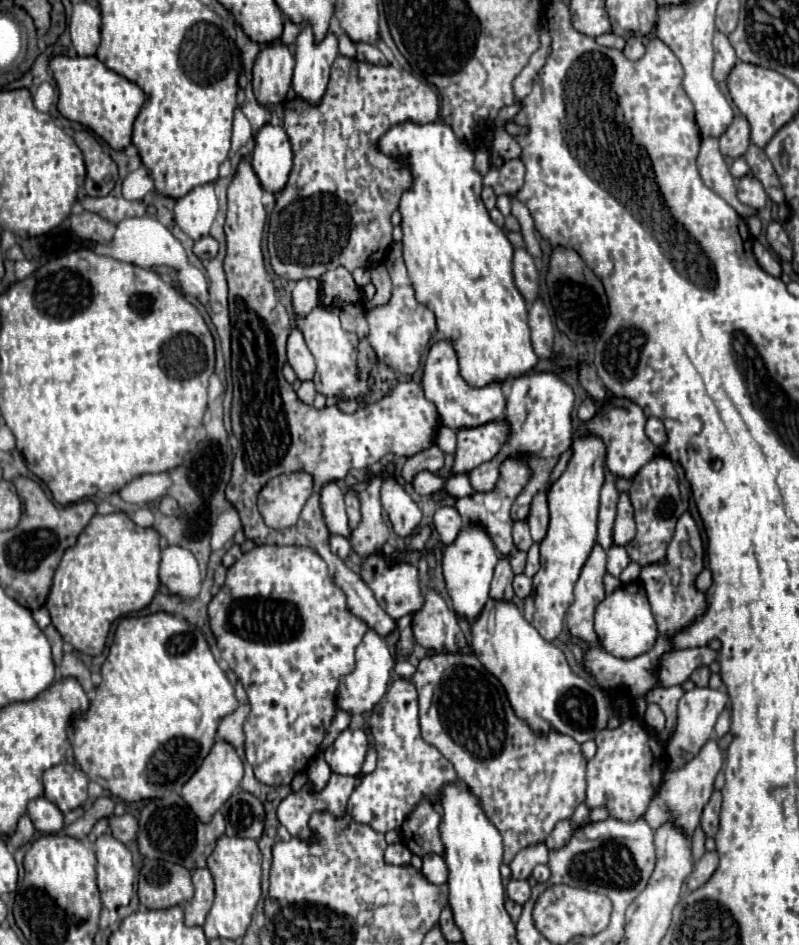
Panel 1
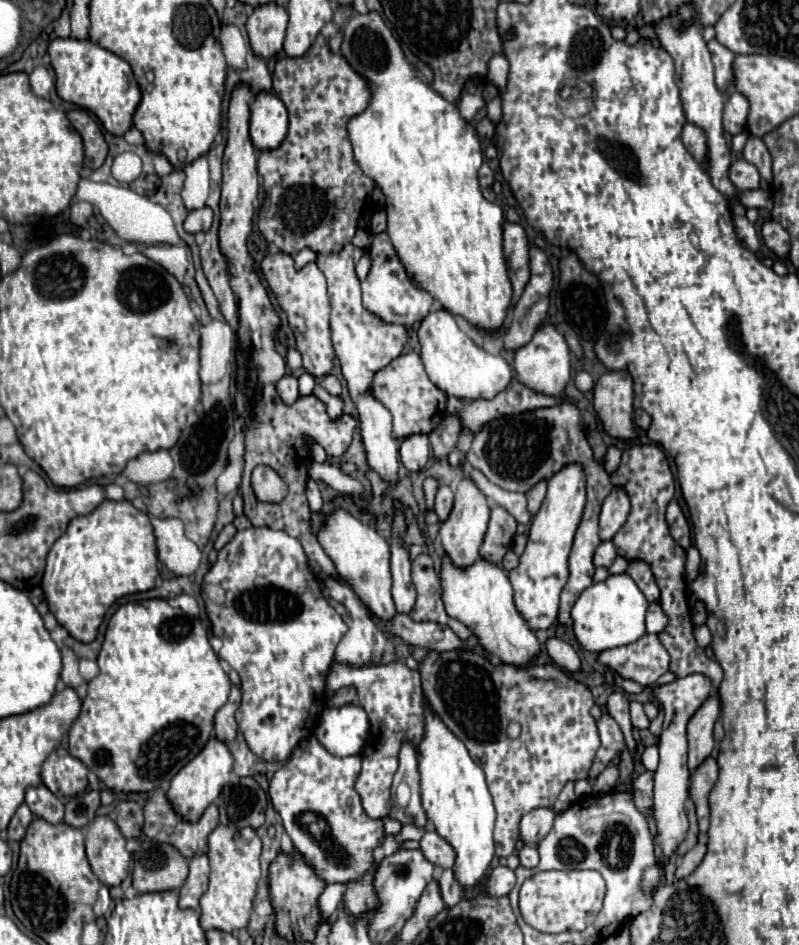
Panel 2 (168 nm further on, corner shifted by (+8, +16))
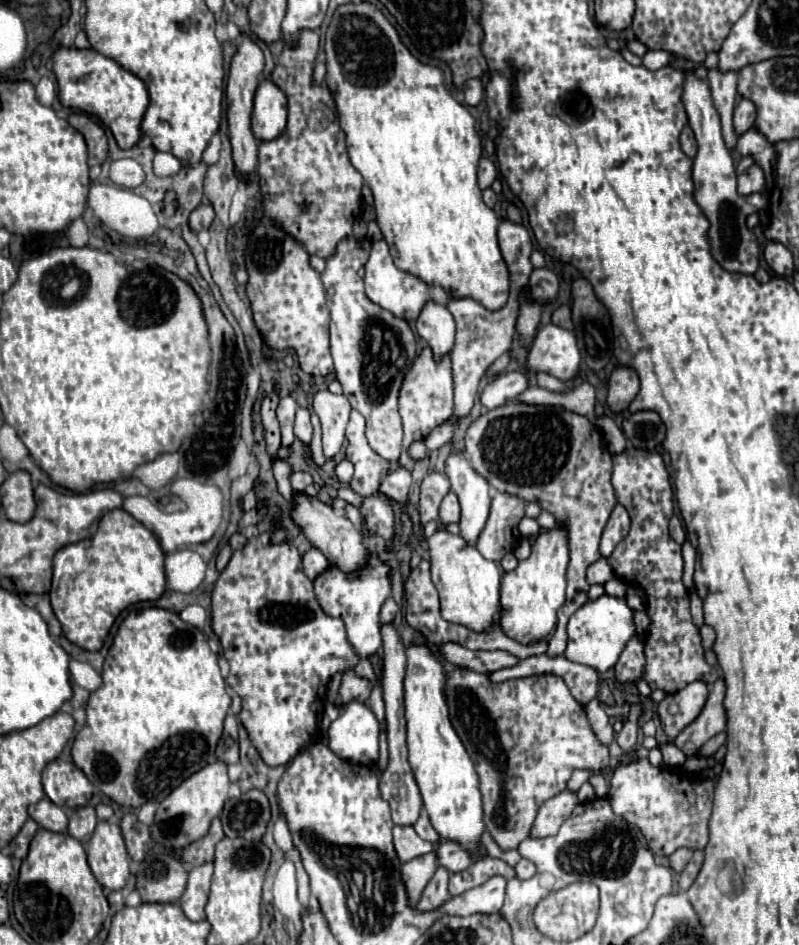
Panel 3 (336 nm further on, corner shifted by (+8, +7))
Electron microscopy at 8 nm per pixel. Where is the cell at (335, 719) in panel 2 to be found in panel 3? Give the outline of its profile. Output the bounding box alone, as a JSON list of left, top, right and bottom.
[328,701,380,765]

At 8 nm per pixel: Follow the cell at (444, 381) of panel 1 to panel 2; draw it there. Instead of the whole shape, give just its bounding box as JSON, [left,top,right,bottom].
[418,310,514,400]

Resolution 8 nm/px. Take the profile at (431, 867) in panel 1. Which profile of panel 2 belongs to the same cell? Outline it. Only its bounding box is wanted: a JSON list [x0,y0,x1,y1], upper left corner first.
[420,830,454,868]

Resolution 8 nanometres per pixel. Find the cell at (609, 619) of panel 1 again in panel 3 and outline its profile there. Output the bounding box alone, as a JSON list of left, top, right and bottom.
[564,595,634,673]

